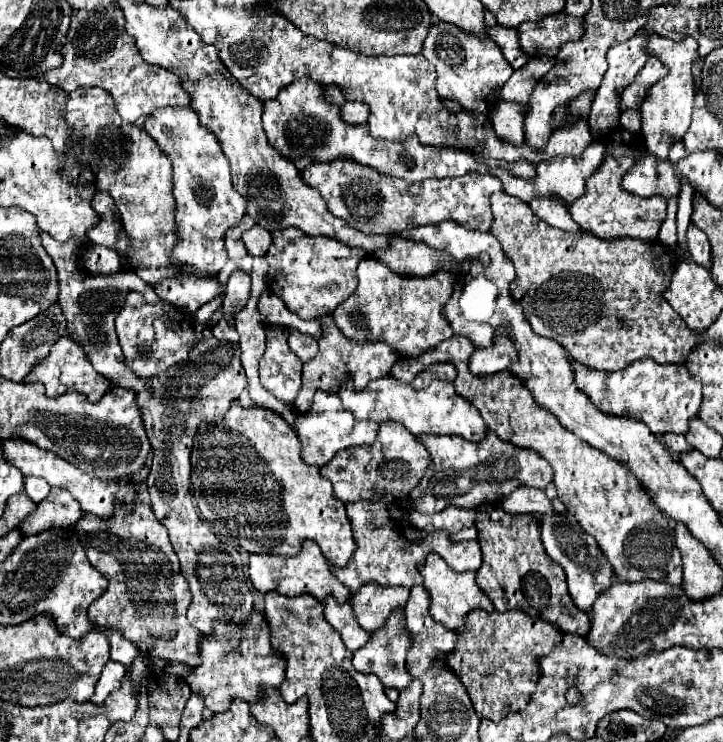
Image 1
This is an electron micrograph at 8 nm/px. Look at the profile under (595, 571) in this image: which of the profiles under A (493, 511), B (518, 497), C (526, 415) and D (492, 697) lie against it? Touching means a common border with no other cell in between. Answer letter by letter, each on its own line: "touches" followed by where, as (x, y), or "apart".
A: touches (558, 565)
B: touches (543, 512)
C: touches (596, 542)
D: apart

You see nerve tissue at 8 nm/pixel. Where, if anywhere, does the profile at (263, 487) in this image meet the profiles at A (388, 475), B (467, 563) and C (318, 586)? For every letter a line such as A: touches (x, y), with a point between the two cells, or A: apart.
A: touches (331, 486)
B: touches (353, 539)
C: touches (296, 552)

